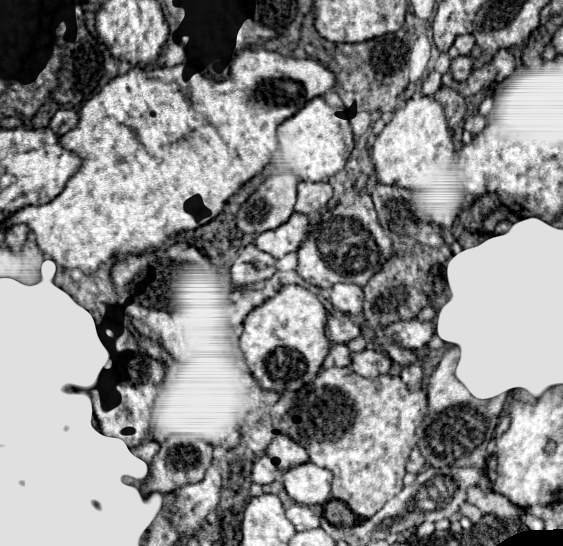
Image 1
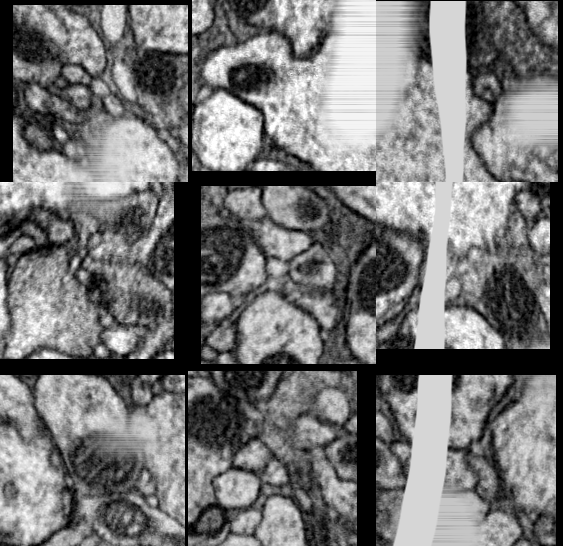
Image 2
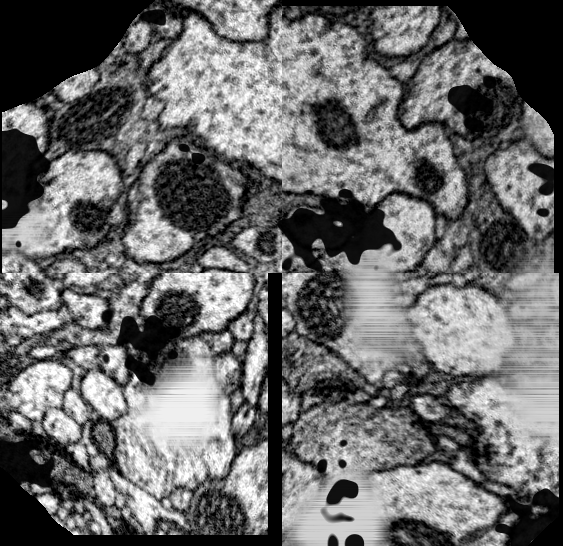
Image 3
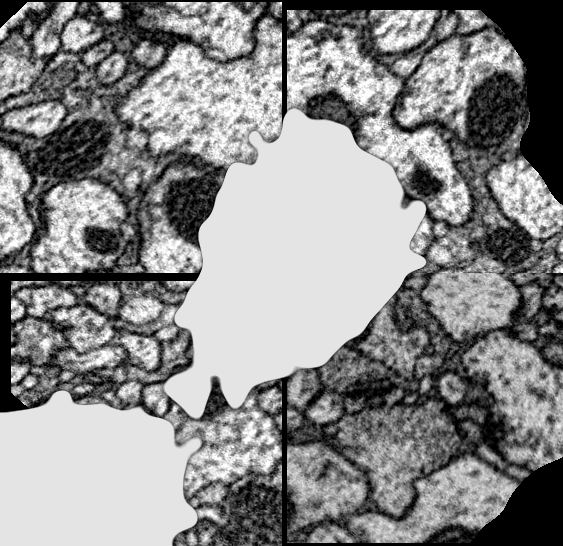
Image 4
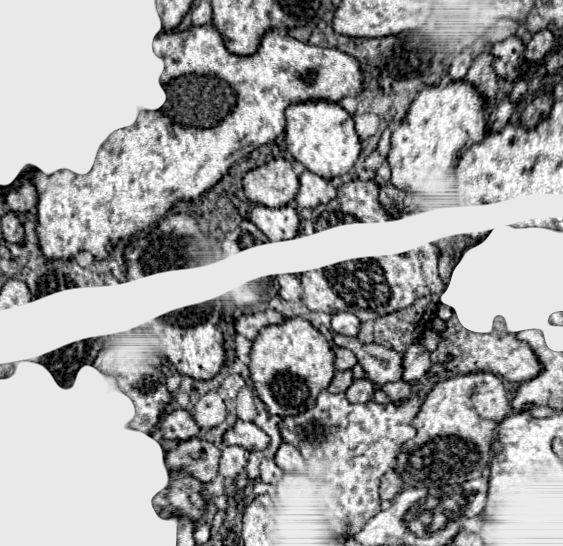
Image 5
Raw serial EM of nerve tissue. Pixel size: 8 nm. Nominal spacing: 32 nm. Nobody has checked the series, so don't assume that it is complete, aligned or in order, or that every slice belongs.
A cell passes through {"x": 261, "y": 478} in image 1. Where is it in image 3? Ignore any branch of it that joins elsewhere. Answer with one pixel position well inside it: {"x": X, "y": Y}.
{"x": 85, "y": 358}

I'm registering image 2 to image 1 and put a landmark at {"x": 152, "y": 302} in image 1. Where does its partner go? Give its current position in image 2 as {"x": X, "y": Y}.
{"x": 384, "y": 284}

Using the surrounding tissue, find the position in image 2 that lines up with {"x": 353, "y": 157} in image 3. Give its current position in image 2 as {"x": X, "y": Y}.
{"x": 317, "y": 117}

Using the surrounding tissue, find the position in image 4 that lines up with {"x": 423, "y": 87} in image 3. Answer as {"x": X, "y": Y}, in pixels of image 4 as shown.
{"x": 425, "y": 81}

